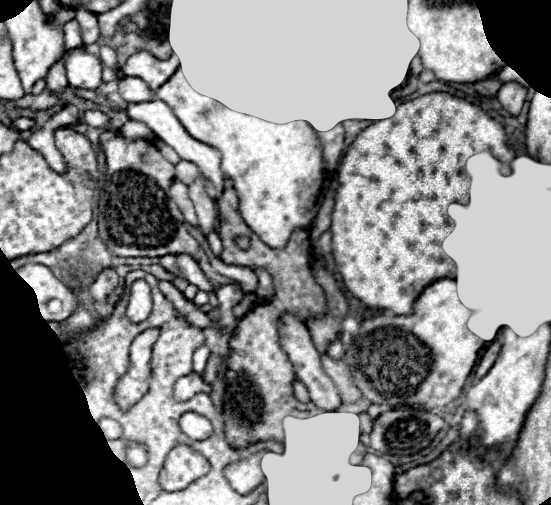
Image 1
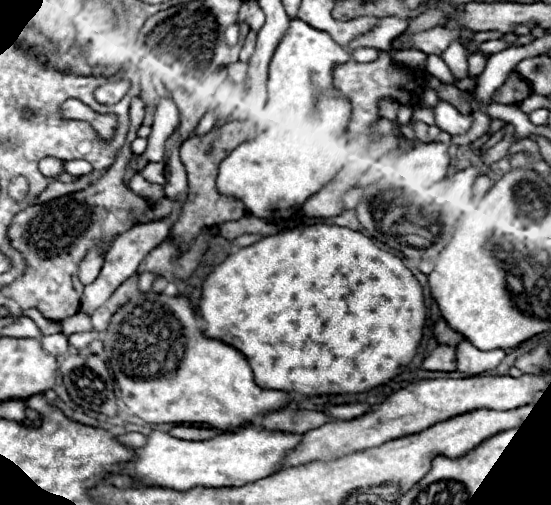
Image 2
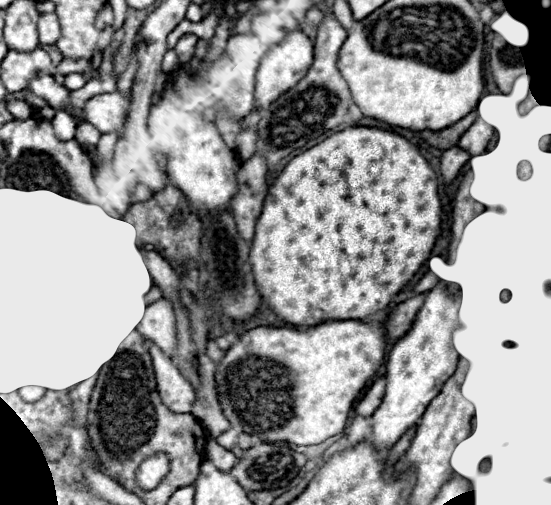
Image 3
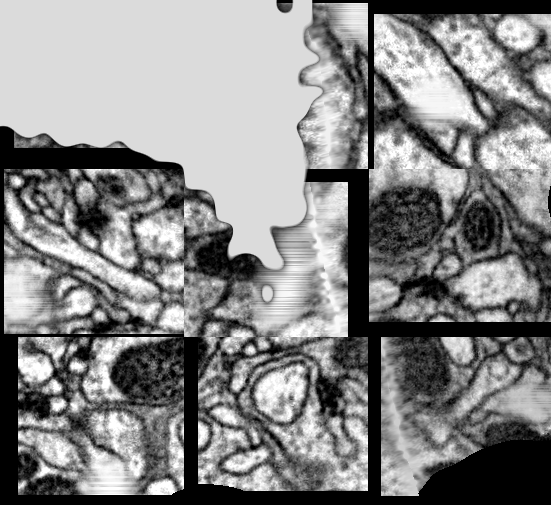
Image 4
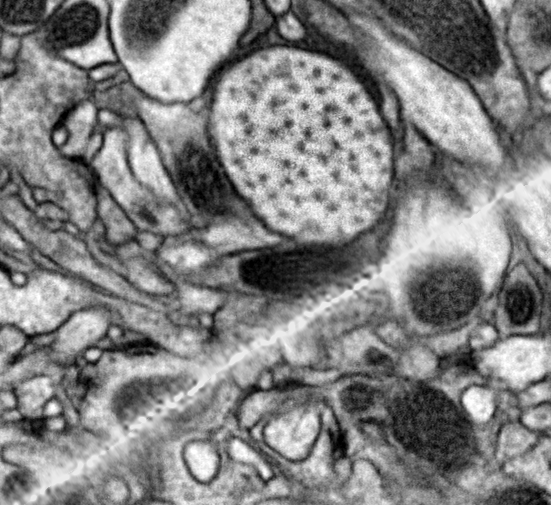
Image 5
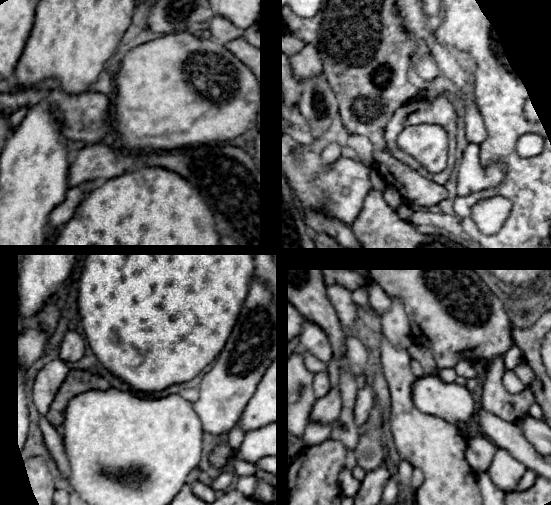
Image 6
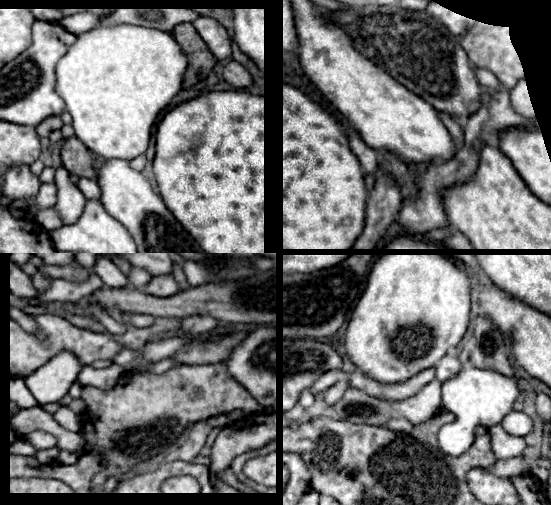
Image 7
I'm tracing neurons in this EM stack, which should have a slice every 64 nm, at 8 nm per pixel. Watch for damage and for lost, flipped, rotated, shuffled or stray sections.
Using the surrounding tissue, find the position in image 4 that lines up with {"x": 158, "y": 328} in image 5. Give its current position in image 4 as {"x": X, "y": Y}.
{"x": 140, "y": 304}

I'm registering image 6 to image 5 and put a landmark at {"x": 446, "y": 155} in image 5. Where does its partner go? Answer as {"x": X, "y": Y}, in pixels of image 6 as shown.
{"x": 72, "y": 141}

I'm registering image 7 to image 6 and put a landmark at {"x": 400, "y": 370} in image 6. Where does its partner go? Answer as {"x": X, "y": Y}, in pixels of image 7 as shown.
{"x": 103, "y": 347}

